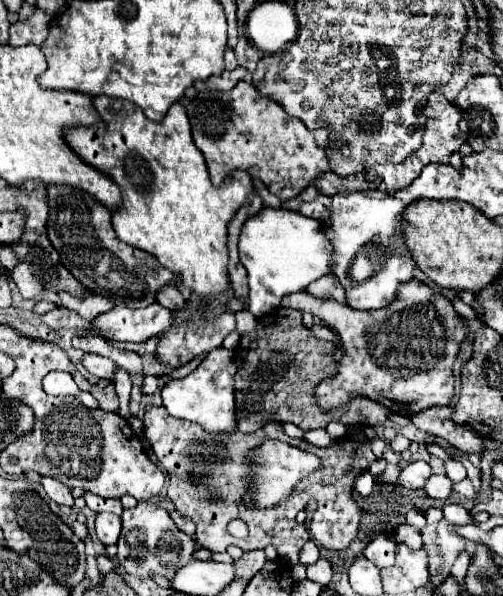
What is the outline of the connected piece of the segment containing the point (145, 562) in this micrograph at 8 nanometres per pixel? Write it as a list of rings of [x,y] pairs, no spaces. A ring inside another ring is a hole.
[[[154,501],[138,503],[132,509],[122,511],[122,535],[118,539],[118,561],[128,575],[134,577],[150,577],[150,573],[172,577],[180,565],[186,565],[194,551],[194,541],[182,533],[174,521],[170,519],[168,511],[156,505]]]

